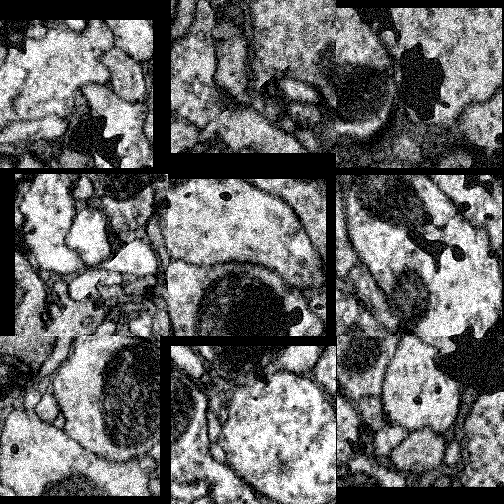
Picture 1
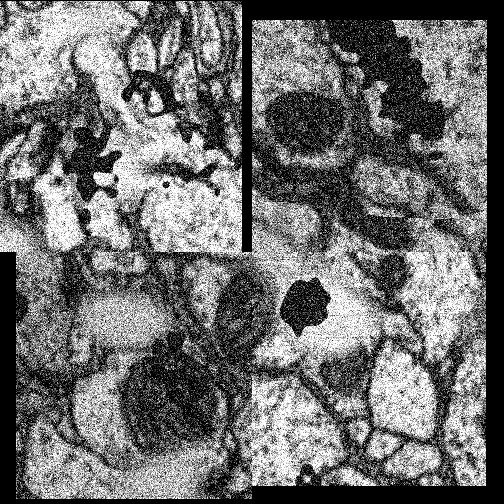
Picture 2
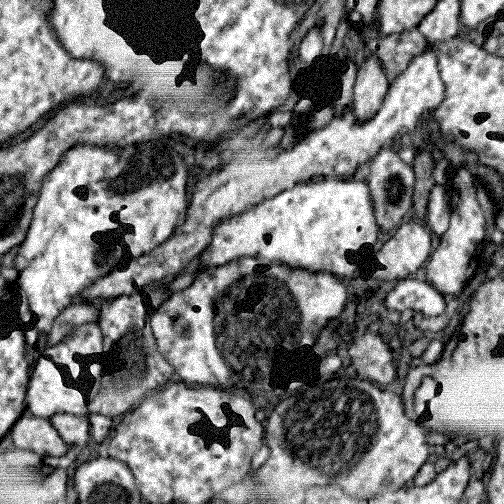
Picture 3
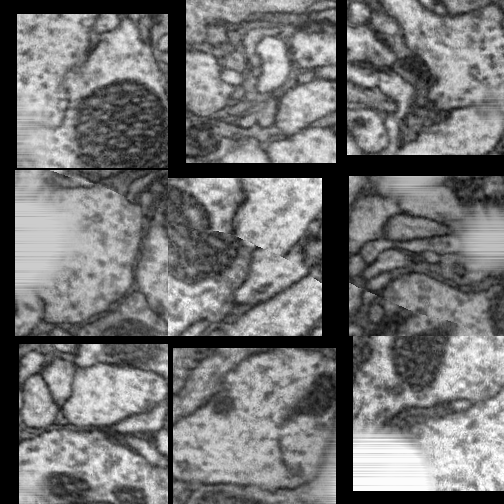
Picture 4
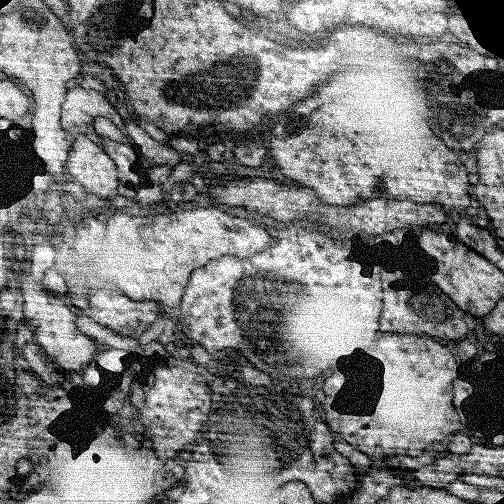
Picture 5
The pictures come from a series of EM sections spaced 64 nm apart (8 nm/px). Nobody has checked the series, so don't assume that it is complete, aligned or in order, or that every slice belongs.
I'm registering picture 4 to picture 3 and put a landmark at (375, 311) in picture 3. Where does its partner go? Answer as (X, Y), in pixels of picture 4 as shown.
(243, 105)

